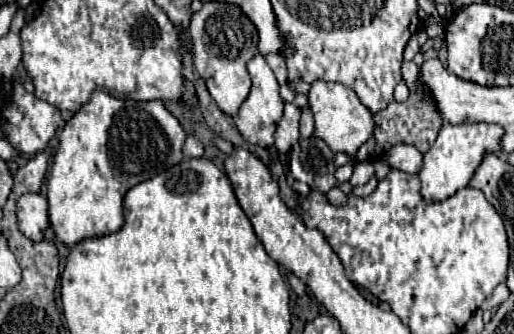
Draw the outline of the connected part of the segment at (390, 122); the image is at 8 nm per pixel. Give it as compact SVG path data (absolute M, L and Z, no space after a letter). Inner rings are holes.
M405 61L403 63L403 81L407 83L409 87L409 99L403 101L403 103L389 103L387 109L379 111L375 115L375 131L373 131L373 137L361 145L355 153L355 157L349 157L345 153L339 153L335 157L335 163L337 165L345 165L345 163L351 163L351 161L375 161L379 159L383 153L387 153L387 149L391 149L393 145L397 143L409 143L409 145L415 145L417 149L421 149L423 153L433 145L439 129L441 129L441 113L439 113L439 107L435 105L435 99L431 97L429 89L425 87L425 83L421 83L421 67L413 61Z

